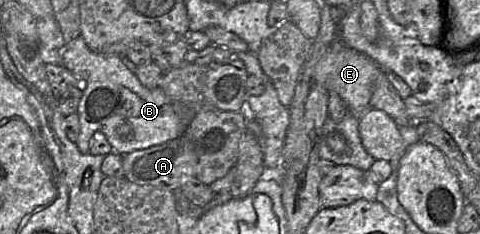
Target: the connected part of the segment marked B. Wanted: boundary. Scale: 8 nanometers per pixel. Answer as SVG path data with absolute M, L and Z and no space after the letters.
M81 36L62 50L62 65L78 78L84 79L77 110L80 133L75 143L82 154L89 153L90 140L95 132L104 134L112 151L121 156L177 139L184 135L202 105L208 103L174 100L160 88L143 86L118 55L92 51Z

